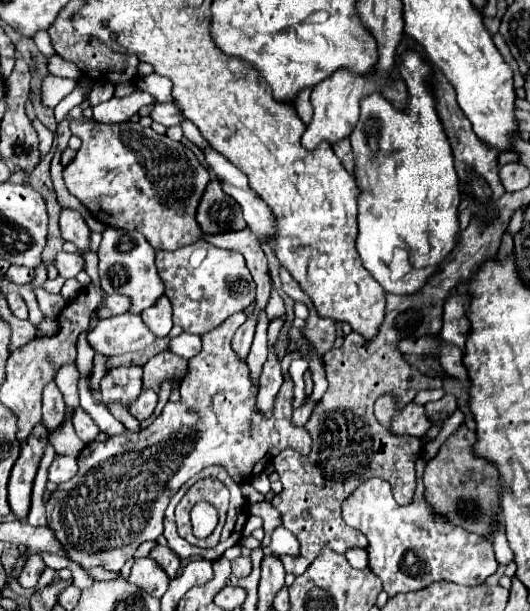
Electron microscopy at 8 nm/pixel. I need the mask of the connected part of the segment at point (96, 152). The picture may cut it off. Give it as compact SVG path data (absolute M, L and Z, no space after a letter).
M73 121L71 133L81 139L81 147L75 159L65 167L63 177L71 195L75 195L89 213L107 227L117 227L123 231L139 231L155 249L175 251L185 245L193 245L203 237L201 227L195 221L197 205L209 183L209 171L197 161L195 153L183 143L171 141L167 135L157 135L151 127L141 127L139 123L115 123L105 125L97 121Z

